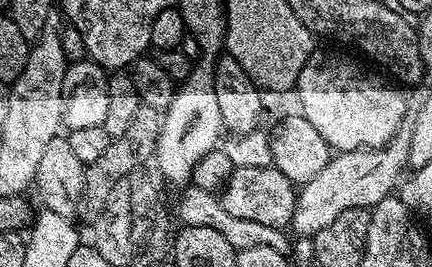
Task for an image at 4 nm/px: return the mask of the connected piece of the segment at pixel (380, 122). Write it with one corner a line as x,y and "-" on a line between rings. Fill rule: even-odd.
321,51
314,52
310,57
309,62
301,69
301,74
297,77
297,84
295,86
295,94
297,93
297,101
301,104
299,109
300,116
307,119
307,123
311,123
311,127
315,127
315,131
319,131
319,135
323,135
323,139
327,139
330,150
337,153
346,153
347,151
355,151
356,149
380,149
382,145
388,143
389,140
396,135
398,129
402,128
405,117
405,97
397,89
392,89
389,85
384,85
377,77
372,77
367,70
361,65
356,65
349,57
340,57
337,53
321,53

